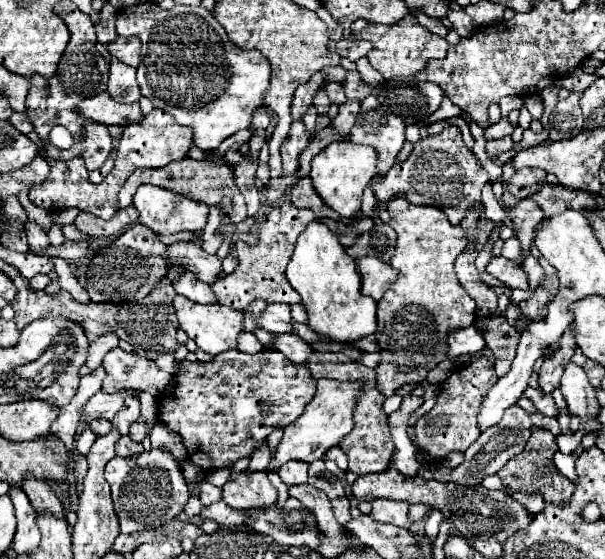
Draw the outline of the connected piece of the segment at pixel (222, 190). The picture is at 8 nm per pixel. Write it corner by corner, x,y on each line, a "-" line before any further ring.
182,158
178,162
170,162
168,166
164,168
156,168
156,170
136,170
122,186
120,190
120,208
126,208
132,204
132,196
136,192
138,186
142,184
152,184
152,186
160,186
160,188
166,188
166,190
172,190
176,194
184,194
196,202
202,202
206,206
222,206
222,200
230,200
232,202
232,210
228,212
222,212
224,216
230,218
230,222
238,224
246,218
246,202
244,202
244,196
240,194
238,186
234,184
234,178
230,174
230,168
228,166
218,166
218,164
210,164
206,160
192,160
192,158

